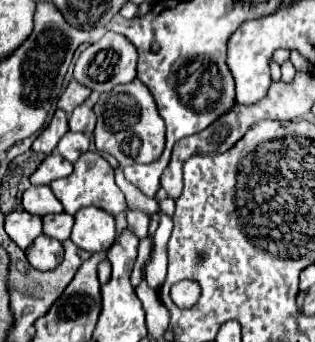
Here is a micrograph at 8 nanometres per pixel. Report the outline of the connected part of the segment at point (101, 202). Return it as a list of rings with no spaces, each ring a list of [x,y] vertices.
[[[84,153],[76,163],[74,163],[74,173],[72,177],[66,177],[66,179],[60,179],[60,181],[52,181],[50,189],[54,191],[56,199],[62,203],[64,211],[74,215],[78,209],[82,207],[88,207],[88,205],[94,205],[98,209],[104,209],[106,213],[110,215],[118,215],[122,211],[126,211],[126,199],[124,199],[124,193],[118,189],[118,185],[114,183],[114,169],[110,167],[110,163],[98,155],[98,153]]]

